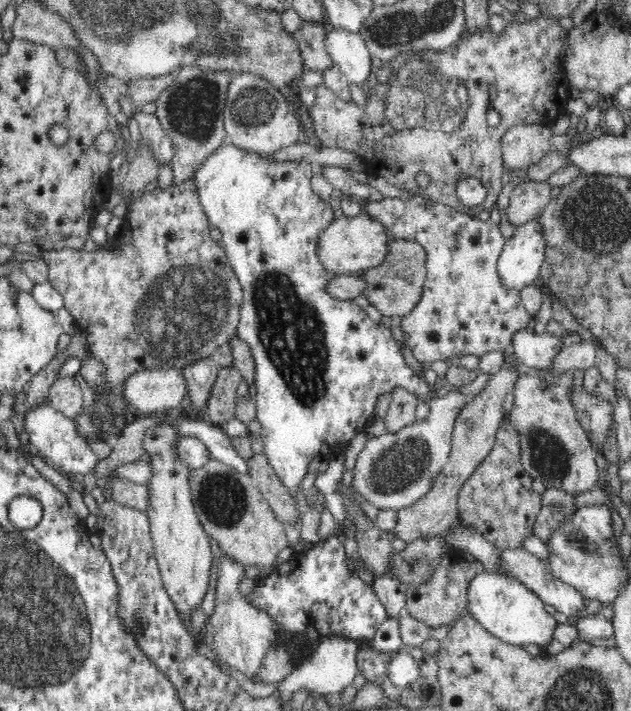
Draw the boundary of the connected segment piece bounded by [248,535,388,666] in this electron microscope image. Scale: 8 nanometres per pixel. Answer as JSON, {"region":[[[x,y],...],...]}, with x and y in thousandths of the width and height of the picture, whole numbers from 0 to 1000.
{"region":[[[537,754],[507,759],[494,771],[479,779],[466,779],[458,789],[436,797],[422,813],[415,813],[415,821],[403,830],[403,835],[393,841],[396,852],[425,862],[444,883],[441,897],[453,916],[463,921],[466,937],[482,932],[483,917],[501,914],[509,900],[520,893],[542,893],[559,900],[567,907],[571,902],[586,903],[597,890],[599,882],[615,871],[612,854],[599,844],[599,837],[590,824],[580,821],[553,800],[555,785],[545,778],[545,767]]]}

